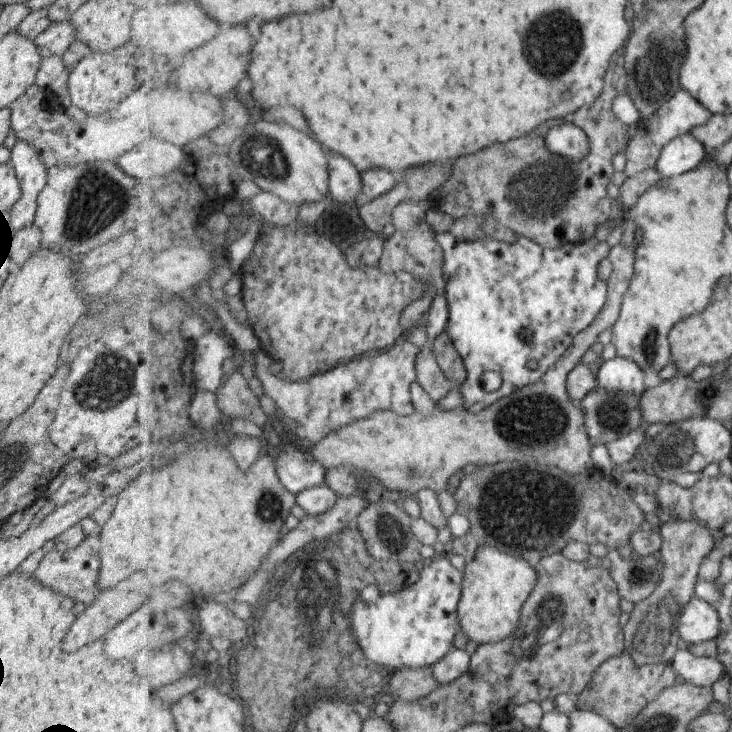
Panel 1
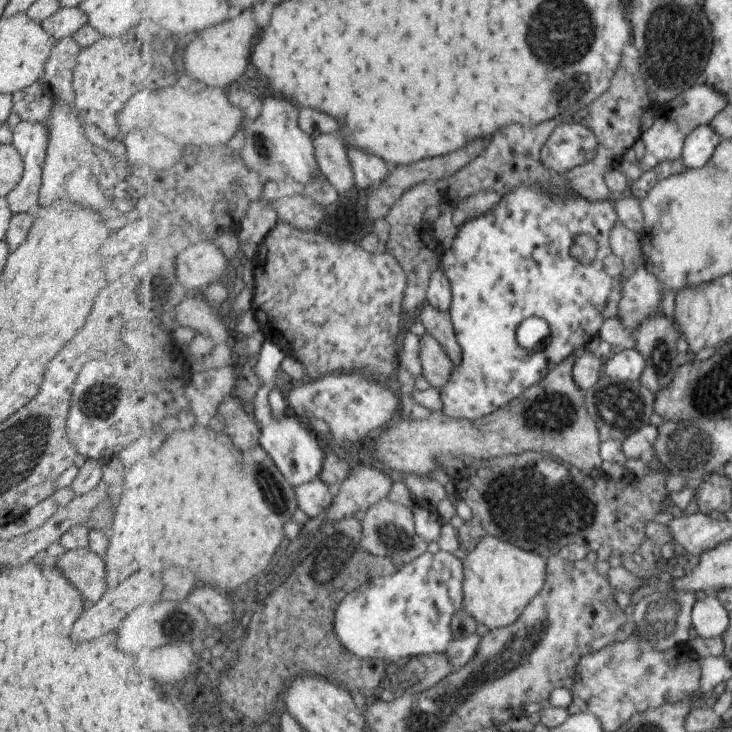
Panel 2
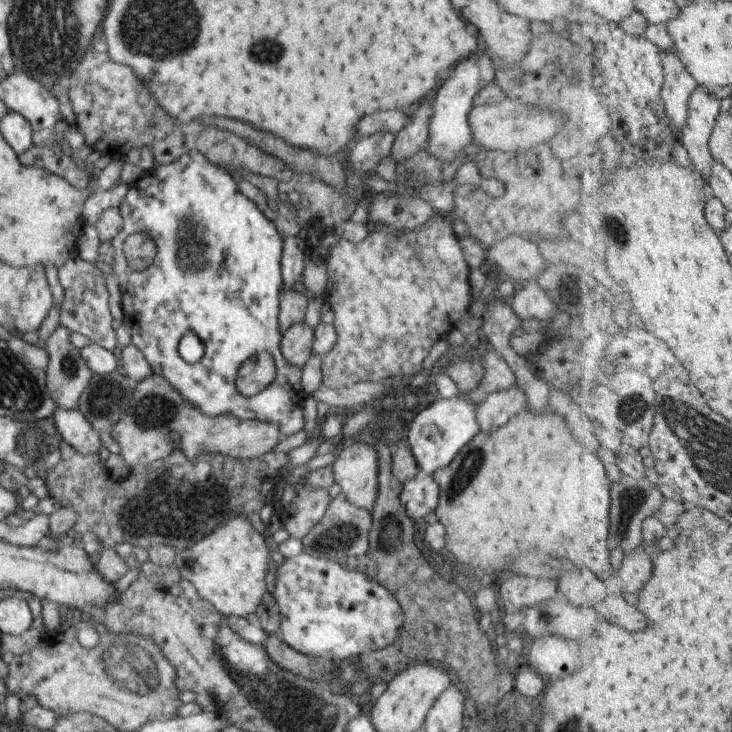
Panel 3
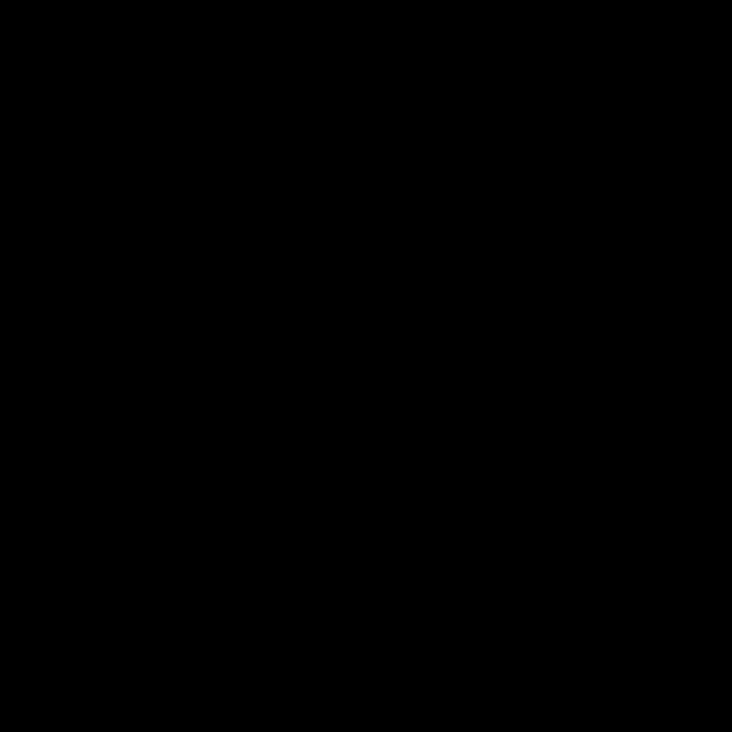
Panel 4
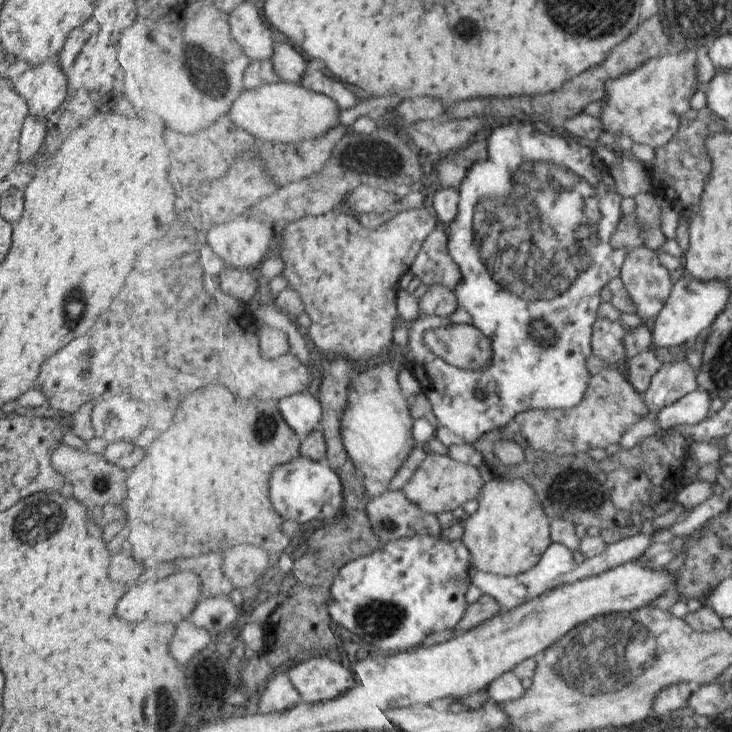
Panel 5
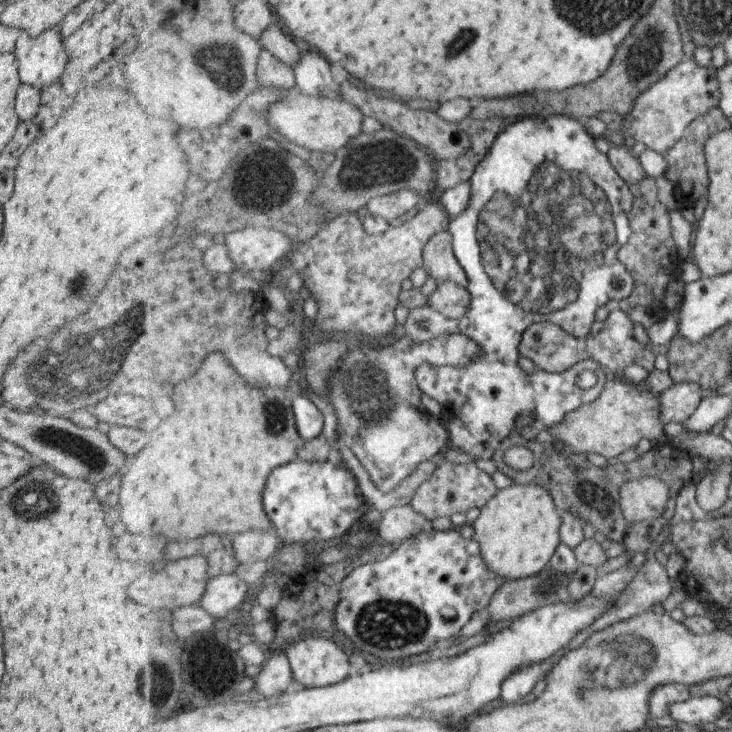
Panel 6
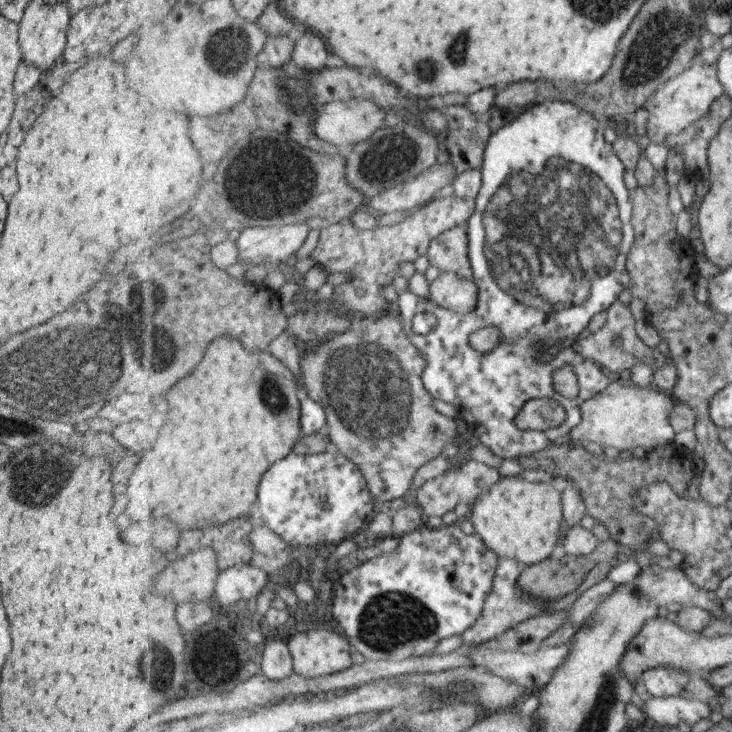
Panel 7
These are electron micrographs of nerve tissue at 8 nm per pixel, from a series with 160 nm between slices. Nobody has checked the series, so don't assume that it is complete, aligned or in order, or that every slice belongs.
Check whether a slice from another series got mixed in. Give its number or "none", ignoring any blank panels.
none

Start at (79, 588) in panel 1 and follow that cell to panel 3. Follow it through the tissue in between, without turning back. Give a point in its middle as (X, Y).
(637, 569)

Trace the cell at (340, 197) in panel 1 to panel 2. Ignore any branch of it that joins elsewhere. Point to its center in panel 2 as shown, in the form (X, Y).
(334, 163)

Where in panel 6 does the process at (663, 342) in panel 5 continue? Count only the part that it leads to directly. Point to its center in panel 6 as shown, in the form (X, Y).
(710, 303)

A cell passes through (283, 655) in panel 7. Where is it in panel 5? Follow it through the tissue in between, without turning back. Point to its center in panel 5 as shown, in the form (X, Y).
(281, 694)

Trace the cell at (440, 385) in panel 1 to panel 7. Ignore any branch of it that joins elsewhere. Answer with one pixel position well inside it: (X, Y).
(459, 296)

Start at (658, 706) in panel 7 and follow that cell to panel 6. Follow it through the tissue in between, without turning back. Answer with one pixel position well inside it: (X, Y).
(699, 711)

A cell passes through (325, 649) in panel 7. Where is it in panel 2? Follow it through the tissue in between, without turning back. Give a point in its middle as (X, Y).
(328, 713)

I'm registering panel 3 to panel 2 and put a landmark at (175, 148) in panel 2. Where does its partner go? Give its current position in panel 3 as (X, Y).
(556, 148)

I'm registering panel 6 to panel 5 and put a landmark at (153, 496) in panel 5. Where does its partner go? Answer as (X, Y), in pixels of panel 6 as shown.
(149, 487)

